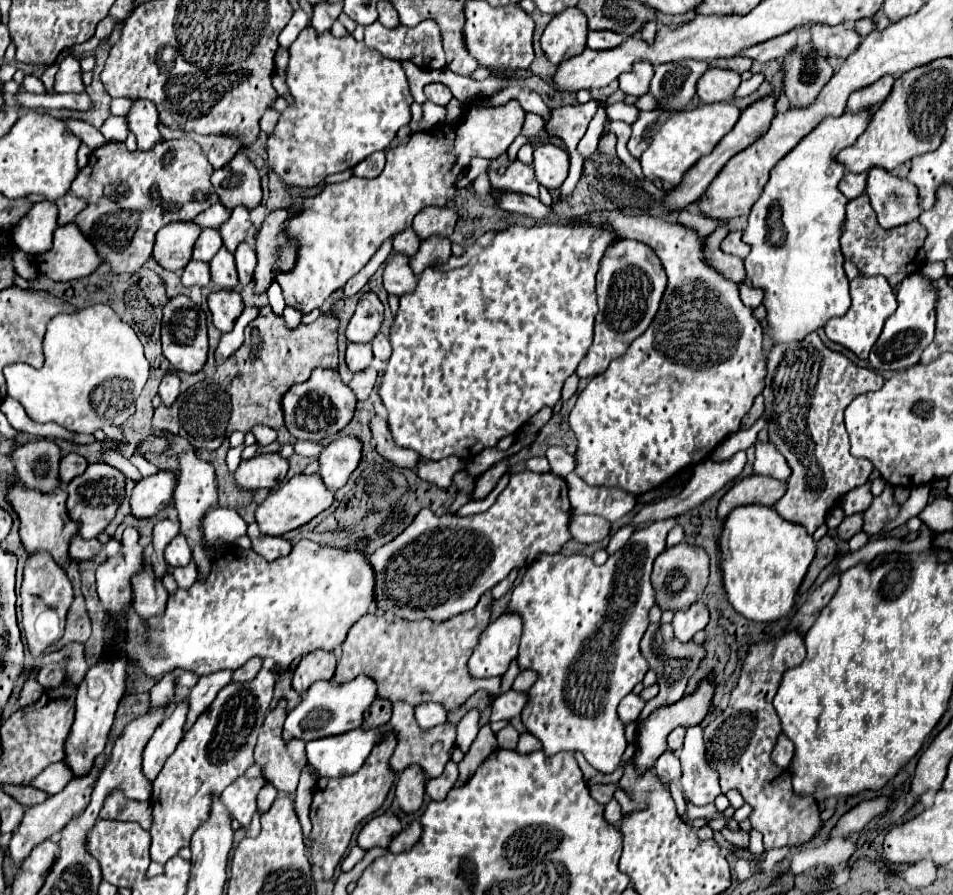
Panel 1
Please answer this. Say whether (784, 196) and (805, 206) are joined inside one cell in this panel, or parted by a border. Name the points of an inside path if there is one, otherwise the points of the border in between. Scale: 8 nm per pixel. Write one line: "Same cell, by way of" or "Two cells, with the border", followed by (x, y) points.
Same cell, by way of (795, 201)

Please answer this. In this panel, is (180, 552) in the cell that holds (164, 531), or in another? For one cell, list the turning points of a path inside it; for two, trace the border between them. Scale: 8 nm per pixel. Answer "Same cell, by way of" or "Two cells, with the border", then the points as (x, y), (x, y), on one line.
Two cells, with the border (169, 570), (164, 559), (165, 548), (169, 545), (169, 542), (171, 542), (173, 538), (176, 538), (180, 533)

